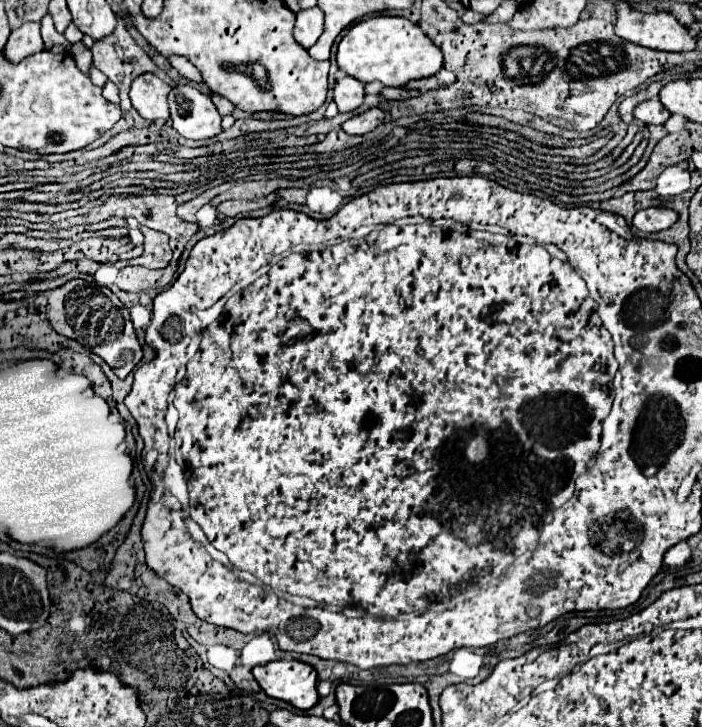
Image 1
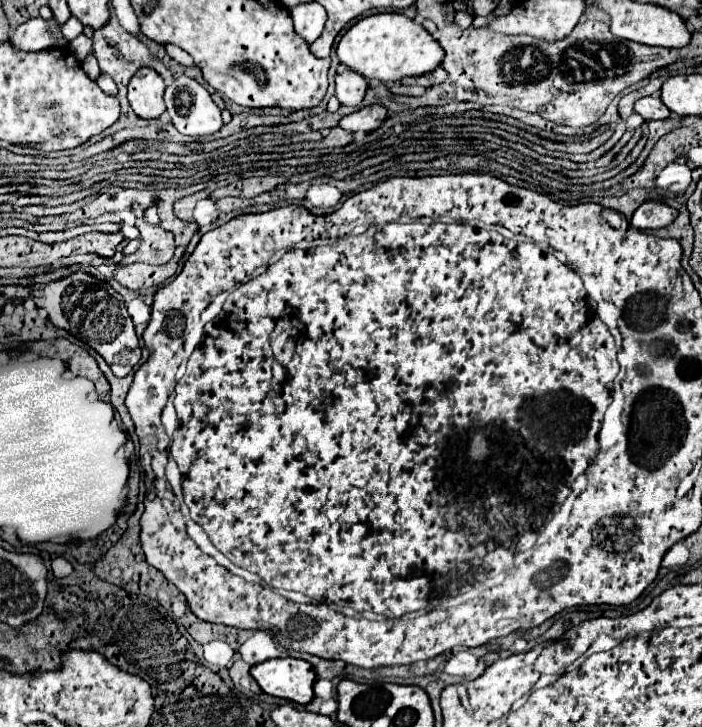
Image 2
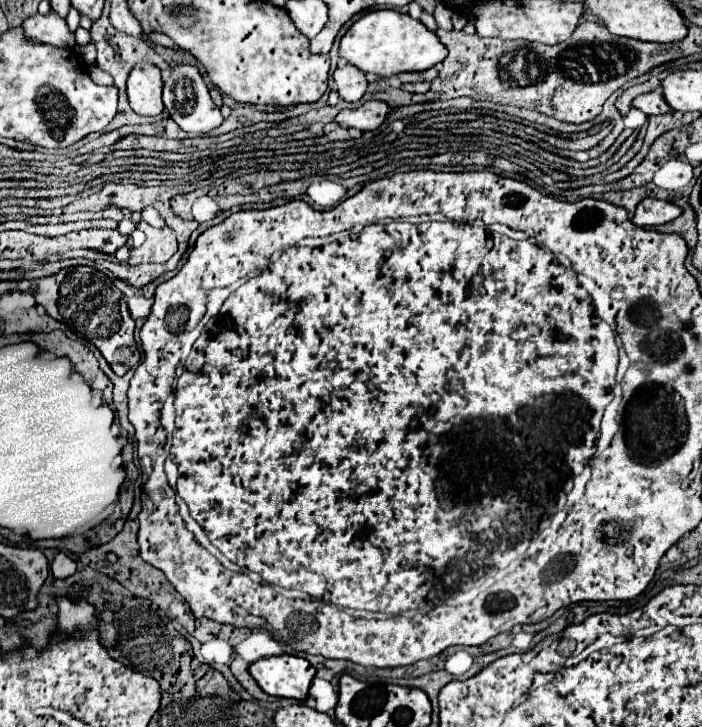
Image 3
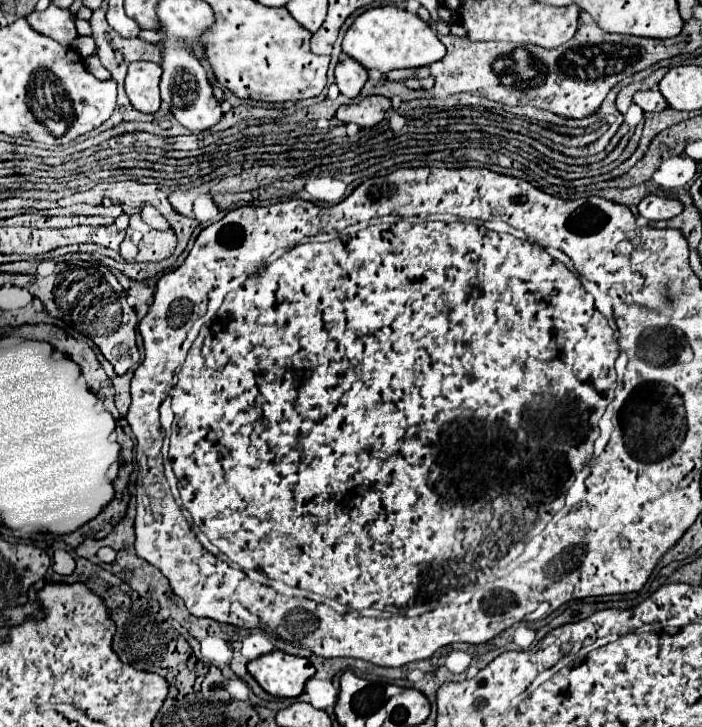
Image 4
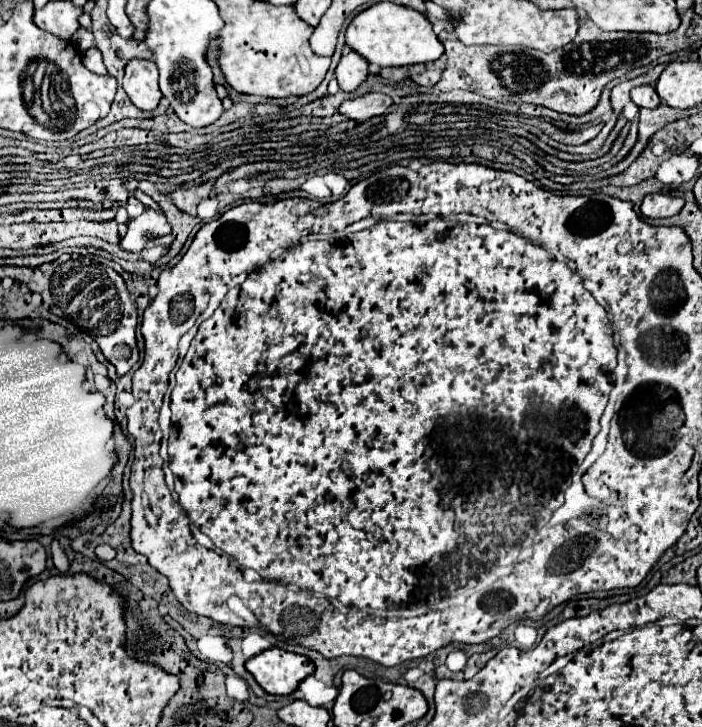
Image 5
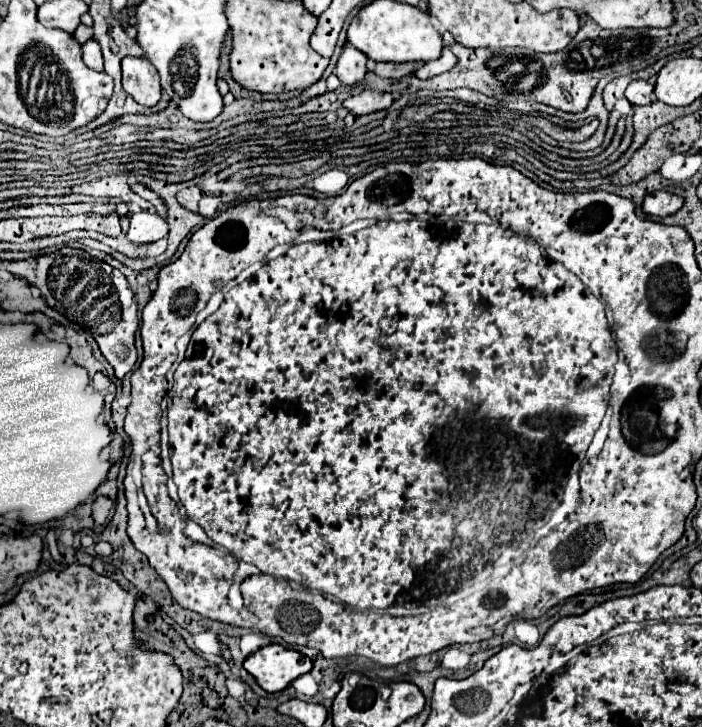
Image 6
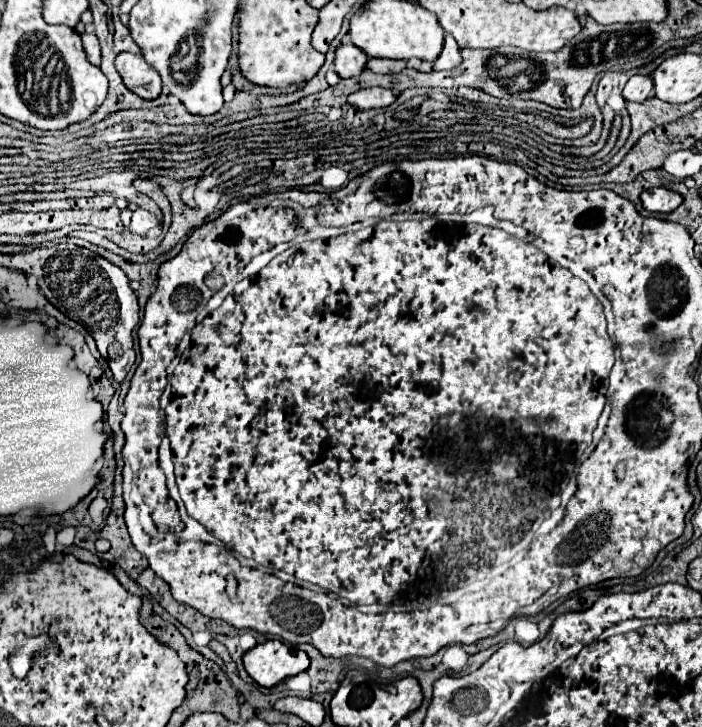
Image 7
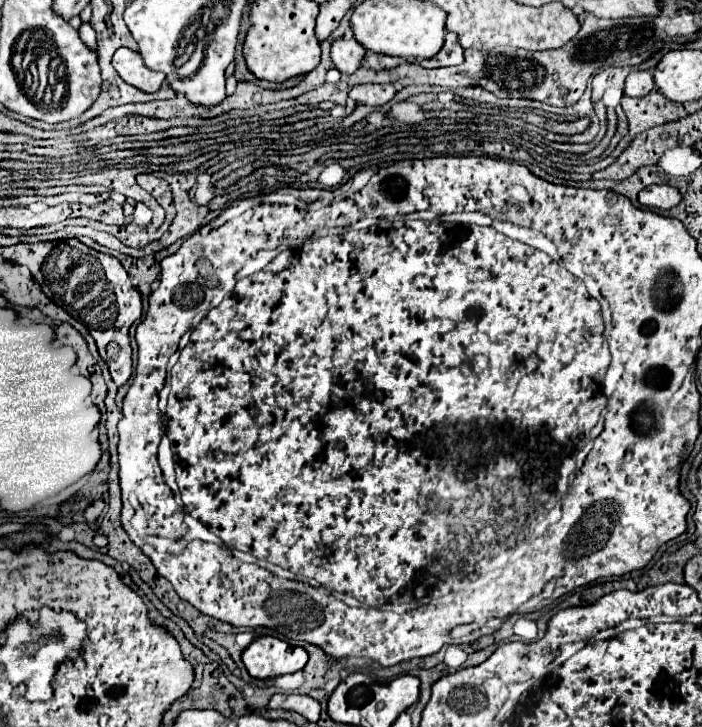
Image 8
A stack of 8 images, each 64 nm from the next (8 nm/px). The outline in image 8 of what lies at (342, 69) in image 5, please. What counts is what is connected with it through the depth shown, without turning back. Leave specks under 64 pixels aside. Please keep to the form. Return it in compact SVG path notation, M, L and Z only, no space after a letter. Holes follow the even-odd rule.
M340 38L332 44L332 60L336 70L340 70L342 74L354 74L360 68L364 54L366 50L360 48L354 38Z

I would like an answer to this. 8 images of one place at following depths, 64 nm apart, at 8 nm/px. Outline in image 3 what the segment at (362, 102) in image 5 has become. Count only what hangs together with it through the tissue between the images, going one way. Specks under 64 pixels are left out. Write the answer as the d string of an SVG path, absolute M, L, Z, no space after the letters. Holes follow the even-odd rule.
M370 100L370 102L364 102L360 108L342 110L336 116L336 122L344 128L356 128L356 130L366 132L366 130L376 130L384 122L388 112L390 112L388 104Z

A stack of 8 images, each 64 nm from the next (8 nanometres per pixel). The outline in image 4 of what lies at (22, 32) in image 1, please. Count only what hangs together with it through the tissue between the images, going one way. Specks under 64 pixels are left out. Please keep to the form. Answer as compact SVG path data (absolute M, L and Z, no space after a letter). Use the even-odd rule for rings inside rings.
M50 4L44 12L32 12L28 16L28 24L36 32L56 40L62 46L70 46L76 38L76 26L70 12L64 12L62 8L56 8L54 4Z

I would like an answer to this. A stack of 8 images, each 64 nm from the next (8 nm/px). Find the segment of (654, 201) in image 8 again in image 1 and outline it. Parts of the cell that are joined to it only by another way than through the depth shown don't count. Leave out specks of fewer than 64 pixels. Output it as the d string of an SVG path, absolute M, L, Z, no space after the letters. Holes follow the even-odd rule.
M646 208L636 212L634 216L634 226L642 232L660 232L670 228L678 220L678 214L670 208Z

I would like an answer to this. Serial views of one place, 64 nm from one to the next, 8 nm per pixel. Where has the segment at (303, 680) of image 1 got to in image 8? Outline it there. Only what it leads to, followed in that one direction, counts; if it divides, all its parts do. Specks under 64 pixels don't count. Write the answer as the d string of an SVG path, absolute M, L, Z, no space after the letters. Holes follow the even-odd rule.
M274 636L256 638L242 654L242 662L252 678L270 680L298 672L308 662L308 652Z

